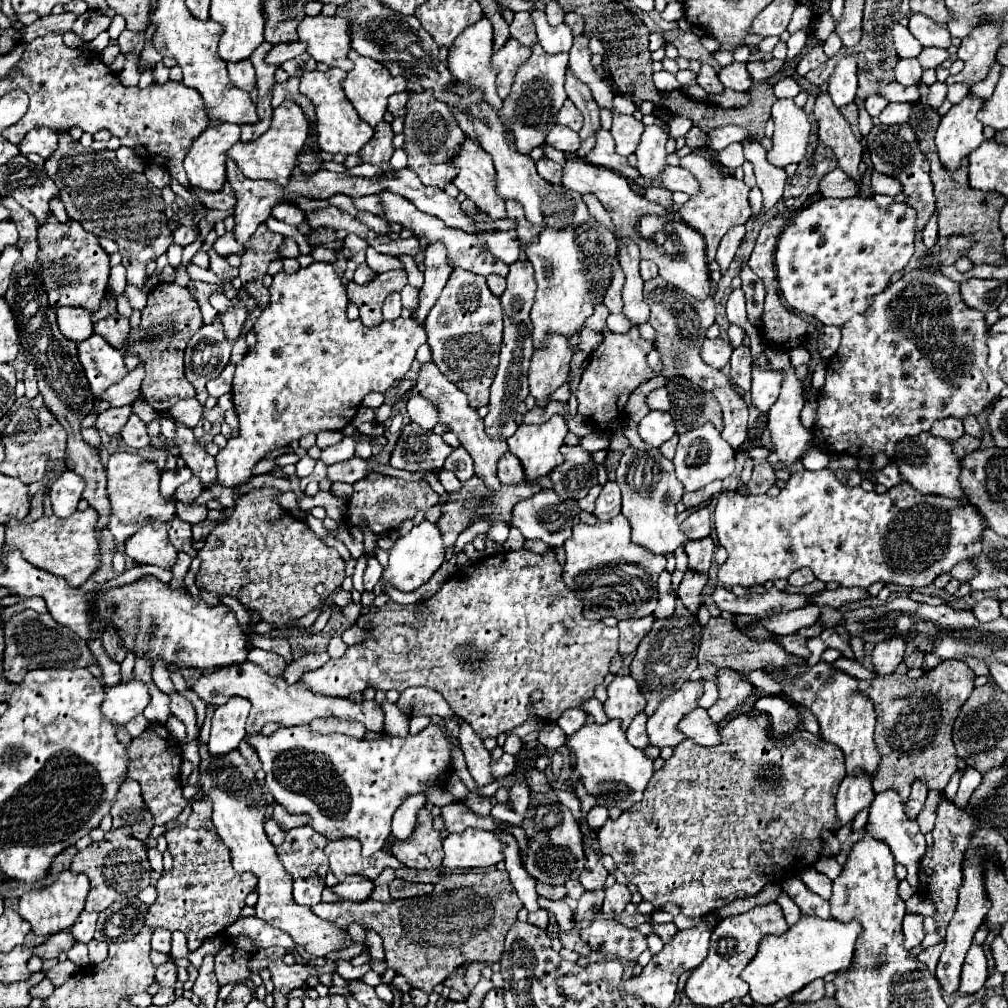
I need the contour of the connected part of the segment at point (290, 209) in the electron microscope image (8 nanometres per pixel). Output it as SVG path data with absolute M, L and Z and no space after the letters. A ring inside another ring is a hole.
M279 202L277 206L273 206L271 216L275 216L277 220L283 220L287 224L293 224L293 226L297 226L297 224L301 224L301 222L307 220L307 216L297 206L287 204L287 202Z

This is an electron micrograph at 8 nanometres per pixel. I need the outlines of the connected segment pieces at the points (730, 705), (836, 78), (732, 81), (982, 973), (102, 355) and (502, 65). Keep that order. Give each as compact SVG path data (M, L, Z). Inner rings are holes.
M719 670L717 676L717 686L719 686L719 702L715 706L709 708L709 716L715 722L723 722L727 720L751 694L753 694L753 684L749 680L745 680L743 676L739 676L735 670Z
M843 58L829 76L829 96L837 108L855 100L857 92L857 62L853 58Z
M731 62L729 66L723 66L719 70L719 80L723 82L725 88L731 88L731 90L747 92L751 88L751 78L743 62Z
M971 946L963 964L963 972L961 972L961 986L959 992L963 994L975 994L983 988L987 980L987 960L985 960L985 952L981 946Z
M99 334L78 344L78 358L93 394L101 394L109 386L121 382L127 374L123 354Z
M509 38L507 44L495 52L493 56L493 66L497 66L499 74L497 74L497 94L501 96L501 100L505 100L511 92L511 84L515 82L515 72L519 66L525 64L525 60L529 60L531 50L525 50L525 46L521 46L515 38Z

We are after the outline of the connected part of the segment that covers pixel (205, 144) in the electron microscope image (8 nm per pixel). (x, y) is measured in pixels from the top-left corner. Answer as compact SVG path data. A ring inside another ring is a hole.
M223 122L215 128L207 128L197 142L193 142L189 154L185 156L185 172L193 188L205 192L221 192L225 176L227 150L239 142L239 126Z

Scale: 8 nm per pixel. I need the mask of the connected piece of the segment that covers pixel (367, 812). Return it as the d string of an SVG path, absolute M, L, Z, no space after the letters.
M441 720L439 724L429 724L419 734L409 734L403 738L383 734L377 740L357 740L337 732L317 734L309 728L309 724L305 724L279 728L267 738L263 734L249 736L249 742L253 742L261 758L267 774L265 782L273 784L273 788L267 790L289 814L309 816L309 826L329 840L357 838L363 846L363 856L371 856L391 844L391 818L407 796L427 792L433 786L445 786L453 748L459 746L459 726L459 720Z

